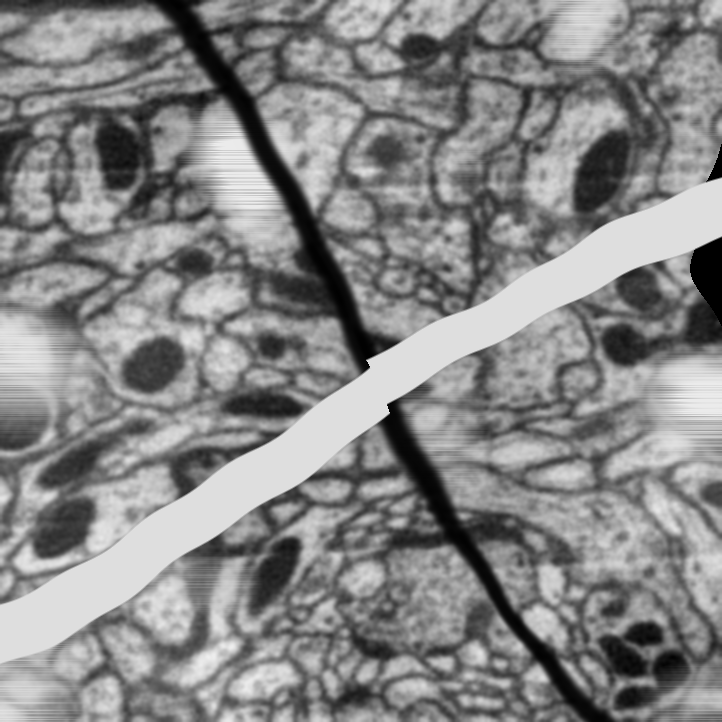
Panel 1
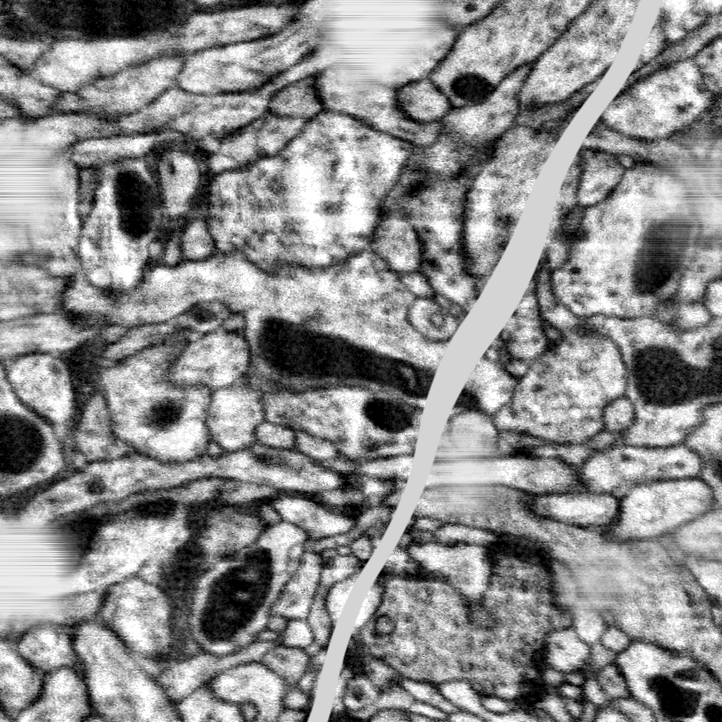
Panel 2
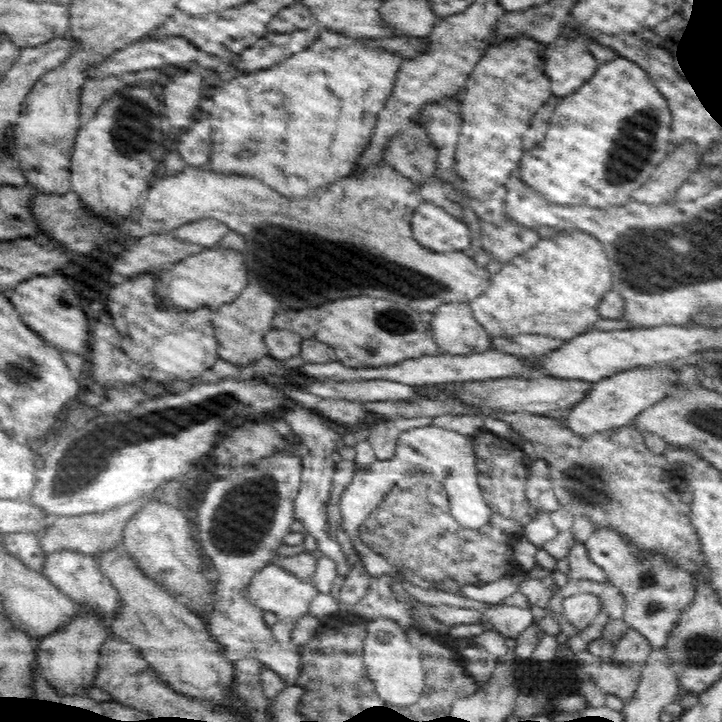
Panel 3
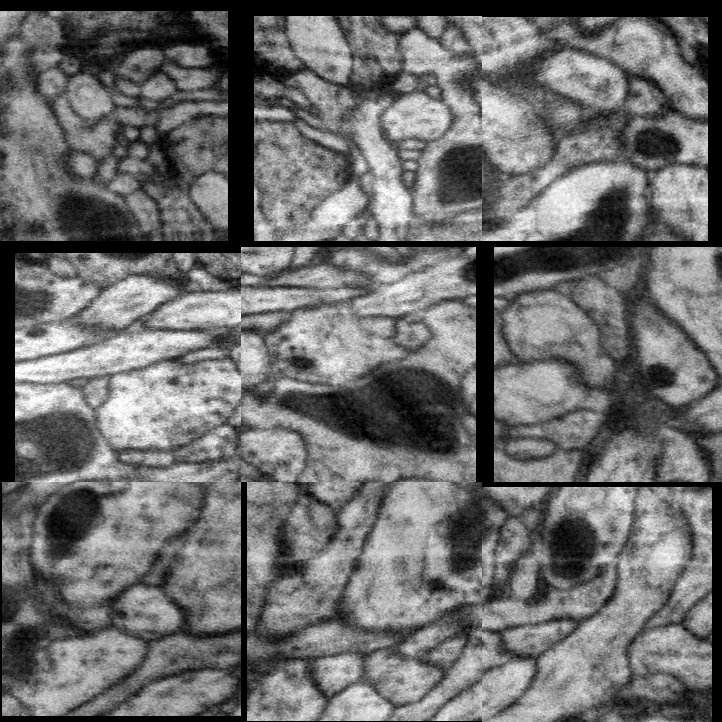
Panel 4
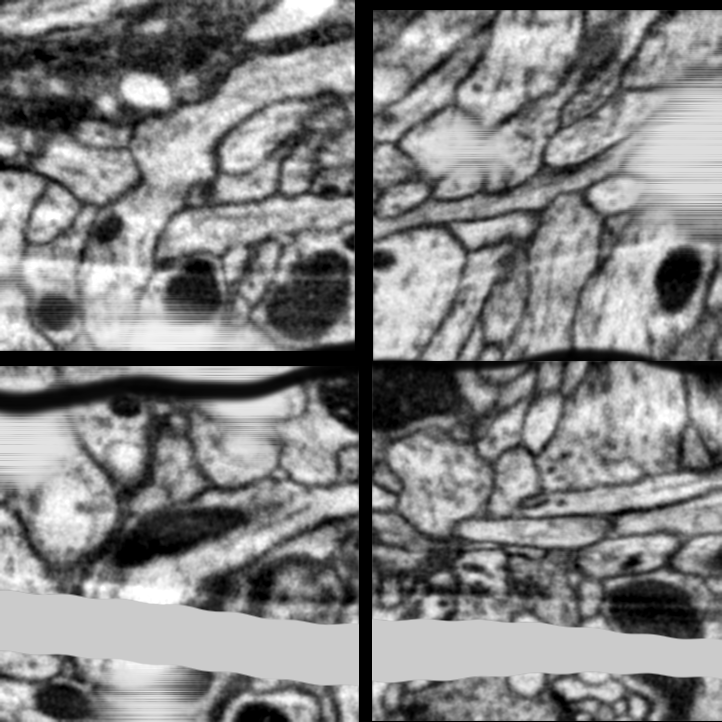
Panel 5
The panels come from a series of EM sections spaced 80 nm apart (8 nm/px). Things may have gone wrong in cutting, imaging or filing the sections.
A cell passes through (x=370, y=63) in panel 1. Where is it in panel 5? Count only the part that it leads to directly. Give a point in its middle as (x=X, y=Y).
(x=467, y=180)

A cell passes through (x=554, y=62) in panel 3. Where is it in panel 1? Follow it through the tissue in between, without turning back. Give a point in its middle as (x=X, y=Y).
(x=542, y=108)

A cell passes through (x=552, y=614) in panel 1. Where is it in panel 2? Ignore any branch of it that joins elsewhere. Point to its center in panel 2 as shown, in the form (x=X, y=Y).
(x=567, y=650)

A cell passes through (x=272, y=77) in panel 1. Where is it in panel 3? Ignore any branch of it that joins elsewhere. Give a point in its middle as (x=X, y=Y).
(x=296, y=17)

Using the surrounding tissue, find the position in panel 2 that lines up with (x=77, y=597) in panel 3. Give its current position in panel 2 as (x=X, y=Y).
(x=55, y=678)

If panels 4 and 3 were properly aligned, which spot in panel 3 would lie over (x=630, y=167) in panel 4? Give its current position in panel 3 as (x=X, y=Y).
(x=54, y=504)

